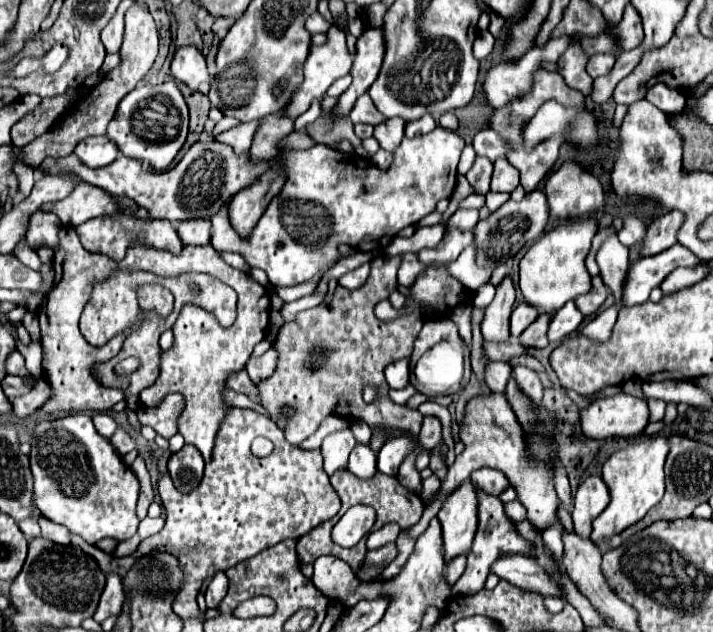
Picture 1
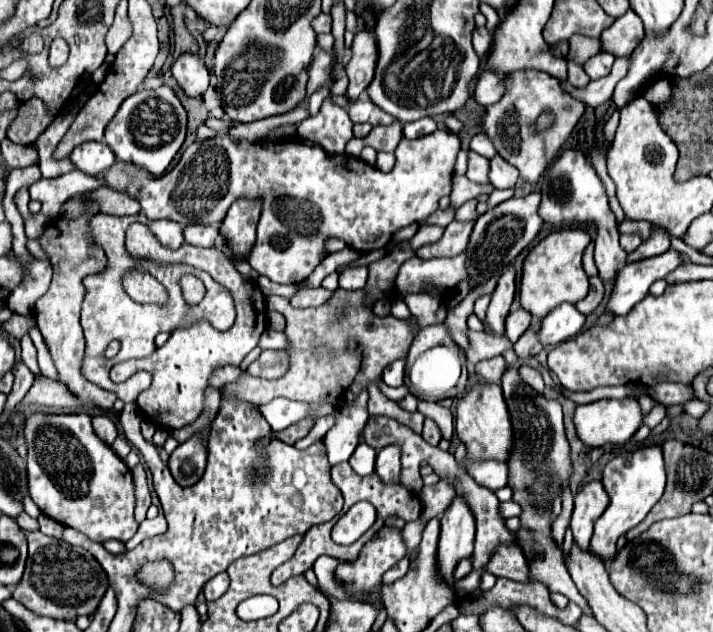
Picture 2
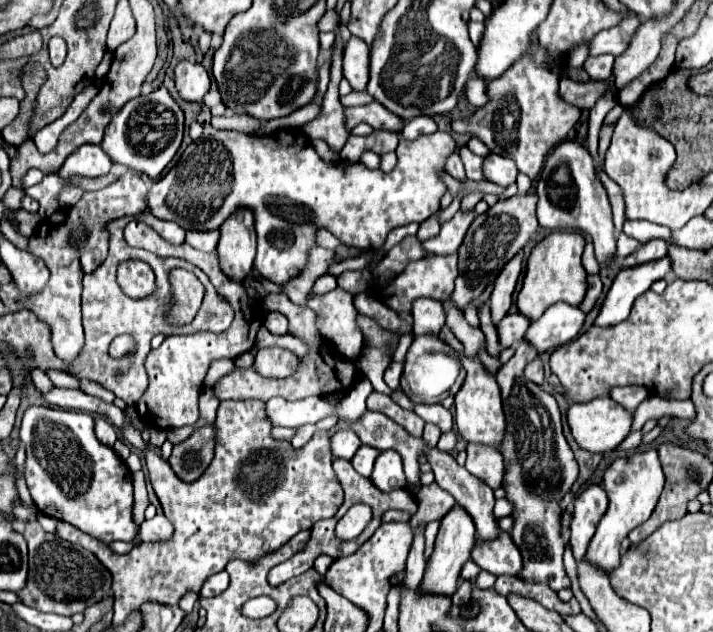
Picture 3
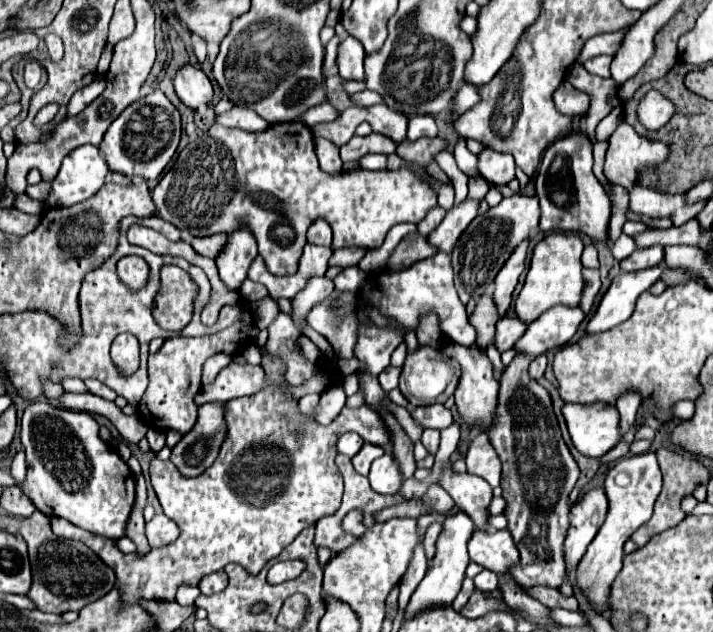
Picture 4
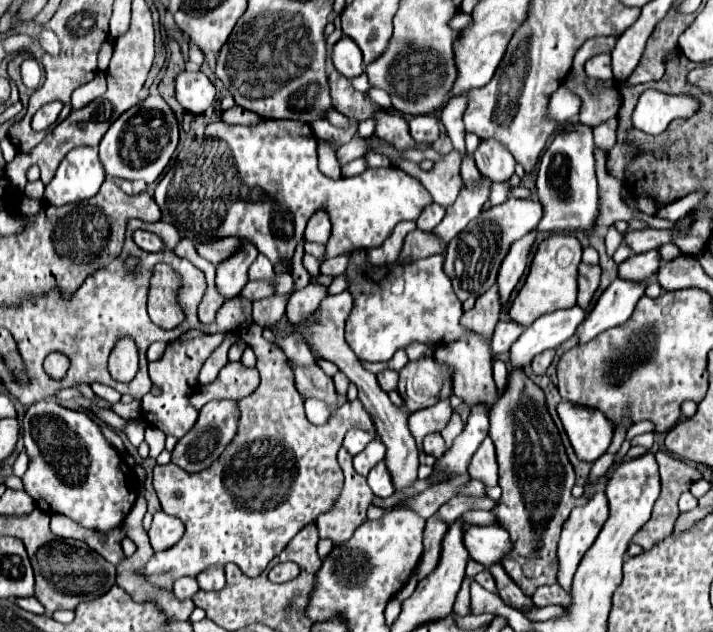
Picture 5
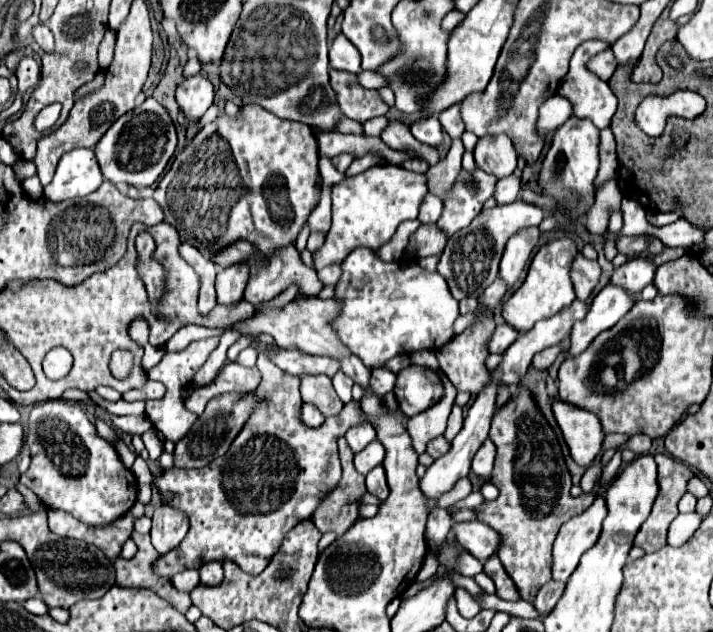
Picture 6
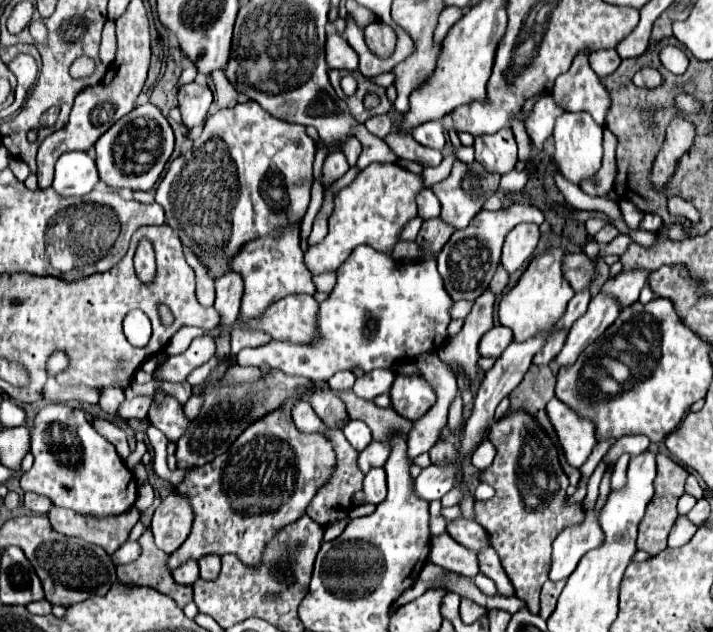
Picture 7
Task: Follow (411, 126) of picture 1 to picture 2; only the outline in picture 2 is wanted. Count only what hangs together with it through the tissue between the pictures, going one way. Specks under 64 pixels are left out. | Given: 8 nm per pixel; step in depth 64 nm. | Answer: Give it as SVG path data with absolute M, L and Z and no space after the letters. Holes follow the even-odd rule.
M422 118L414 122L406 122L402 132L404 132L404 138L420 138L424 134L432 134L432 130L436 130L436 122L432 118Z

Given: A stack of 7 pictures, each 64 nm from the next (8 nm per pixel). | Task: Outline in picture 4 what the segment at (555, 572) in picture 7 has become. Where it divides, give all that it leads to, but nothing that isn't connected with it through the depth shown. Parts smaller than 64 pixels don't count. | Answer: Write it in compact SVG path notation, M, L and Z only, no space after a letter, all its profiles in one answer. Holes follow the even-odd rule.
M602 488L590 490L580 502L574 504L570 510L570 526L564 540L564 562L566 562L566 578L560 586L564 596L572 596L572 584L570 584L570 572L578 566L582 560L588 544L598 534L600 526L604 524L608 512L608 500Z

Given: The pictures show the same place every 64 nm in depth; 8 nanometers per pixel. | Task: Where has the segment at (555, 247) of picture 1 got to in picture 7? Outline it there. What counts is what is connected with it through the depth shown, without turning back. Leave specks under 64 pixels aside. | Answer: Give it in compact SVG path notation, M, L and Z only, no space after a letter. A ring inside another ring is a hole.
M552 248L540 254L530 262L530 266L524 270L516 286L502 296L498 306L498 320L502 326L510 328L514 332L514 342L522 342L528 338L534 338L540 332L548 332L554 328L554 324L562 318L566 312L566 304L574 296L574 290L570 284L562 278L562 248Z

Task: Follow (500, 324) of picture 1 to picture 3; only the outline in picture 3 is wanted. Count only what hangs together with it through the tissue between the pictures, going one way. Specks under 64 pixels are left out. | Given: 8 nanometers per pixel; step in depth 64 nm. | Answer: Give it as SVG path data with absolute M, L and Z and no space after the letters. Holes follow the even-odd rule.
M520 250L498 274L496 282L494 282L494 290L490 296L490 312L492 312L492 322L500 322L512 304L512 292L516 288L516 280L522 272L522 256L524 252Z

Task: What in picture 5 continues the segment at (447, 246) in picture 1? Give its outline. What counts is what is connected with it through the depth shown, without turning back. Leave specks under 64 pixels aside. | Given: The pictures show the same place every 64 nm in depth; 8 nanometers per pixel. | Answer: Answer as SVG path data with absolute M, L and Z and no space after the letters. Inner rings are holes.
M482 176L480 184L474 186L474 188L464 186L460 190L456 202L446 208L444 220L432 232L436 236L444 238L446 242L452 240L454 236L458 236L468 226L468 222L474 220L480 214L484 202L490 196L490 186L492 186L492 180L488 180L486 176Z

